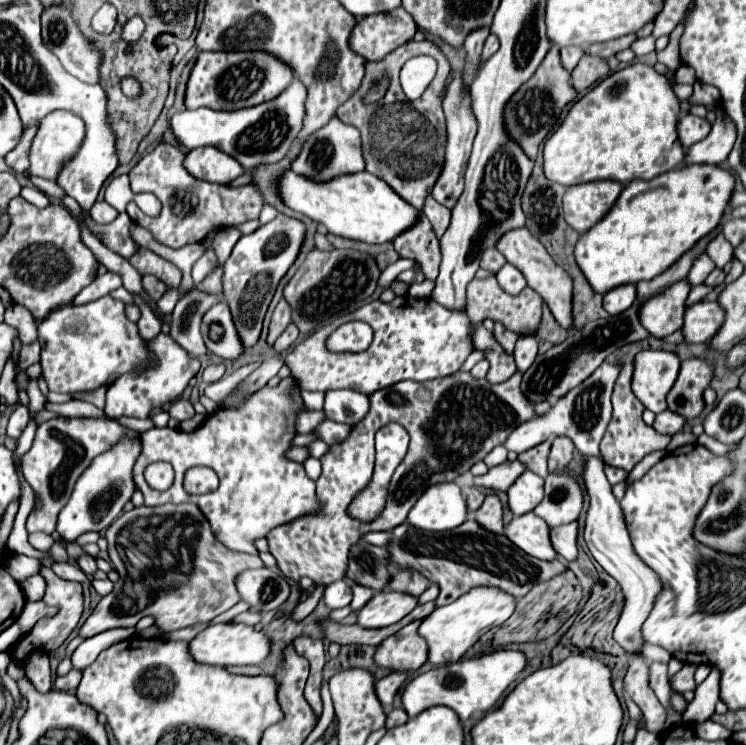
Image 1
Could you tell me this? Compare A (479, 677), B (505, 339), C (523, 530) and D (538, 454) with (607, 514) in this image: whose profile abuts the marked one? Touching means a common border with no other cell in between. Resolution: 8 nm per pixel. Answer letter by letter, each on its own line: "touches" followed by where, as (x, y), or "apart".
A: apart
B: apart
C: apart
D: apart

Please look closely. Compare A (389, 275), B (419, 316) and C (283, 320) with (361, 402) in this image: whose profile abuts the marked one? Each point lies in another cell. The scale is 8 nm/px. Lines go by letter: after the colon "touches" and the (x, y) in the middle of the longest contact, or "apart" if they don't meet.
A: apart
B: touches (348, 389)
C: apart

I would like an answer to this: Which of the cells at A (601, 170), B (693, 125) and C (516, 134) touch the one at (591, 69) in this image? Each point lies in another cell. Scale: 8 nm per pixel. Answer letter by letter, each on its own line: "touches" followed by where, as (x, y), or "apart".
A: touches (596, 82)
B: apart
C: touches (572, 86)

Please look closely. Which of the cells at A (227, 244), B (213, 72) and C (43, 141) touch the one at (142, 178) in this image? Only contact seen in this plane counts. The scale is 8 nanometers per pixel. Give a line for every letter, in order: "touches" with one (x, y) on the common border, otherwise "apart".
A: touches (228, 226)
B: apart
C: apart

